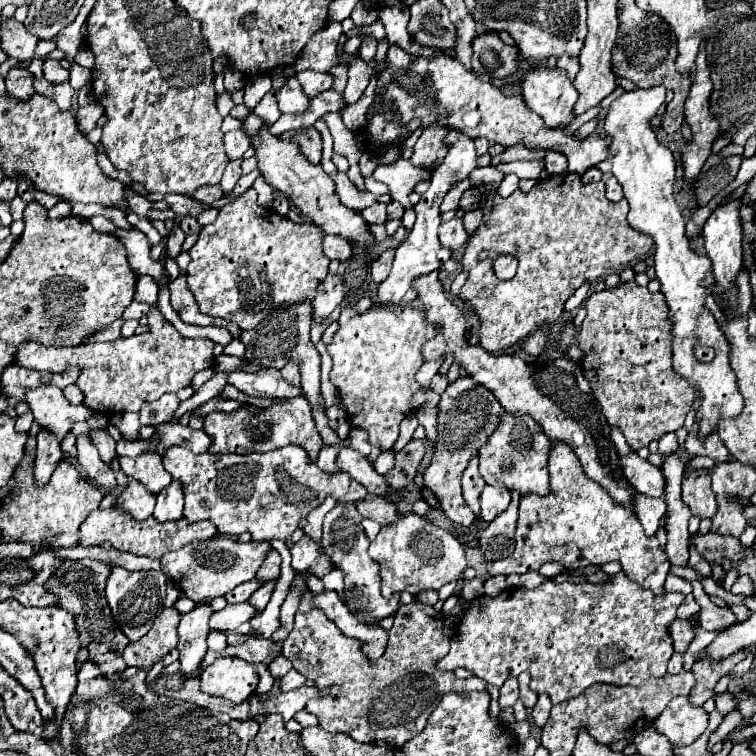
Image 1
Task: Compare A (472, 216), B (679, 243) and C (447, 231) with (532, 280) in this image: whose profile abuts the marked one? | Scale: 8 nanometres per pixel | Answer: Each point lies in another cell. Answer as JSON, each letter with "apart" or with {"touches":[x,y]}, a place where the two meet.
{"A":{"touches":[475,229]},"B":{"touches":[637,229]},"C":{"touches":[464,244]}}

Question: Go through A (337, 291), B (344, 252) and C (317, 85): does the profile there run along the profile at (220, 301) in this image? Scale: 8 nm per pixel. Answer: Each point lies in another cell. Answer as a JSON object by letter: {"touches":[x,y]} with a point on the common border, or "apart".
{"A":{"touches":[318,286]},"B":{"touches":[322,249]},"C":"apart"}

